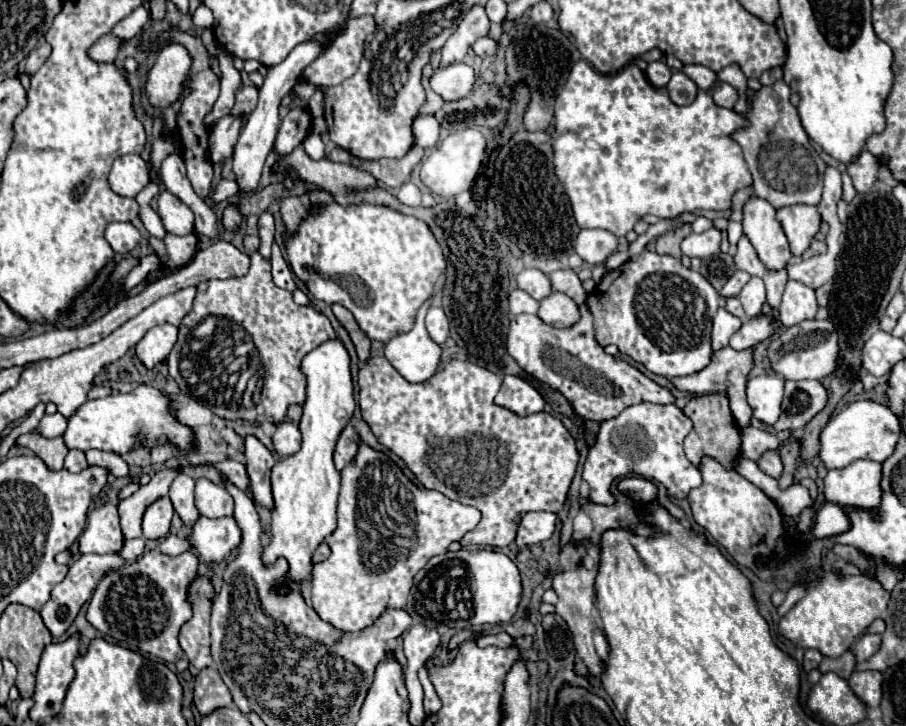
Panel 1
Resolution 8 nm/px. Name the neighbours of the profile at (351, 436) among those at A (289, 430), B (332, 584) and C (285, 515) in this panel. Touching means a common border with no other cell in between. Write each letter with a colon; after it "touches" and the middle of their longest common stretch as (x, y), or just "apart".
A: apart
B: touches (353, 457)
C: touches (334, 449)

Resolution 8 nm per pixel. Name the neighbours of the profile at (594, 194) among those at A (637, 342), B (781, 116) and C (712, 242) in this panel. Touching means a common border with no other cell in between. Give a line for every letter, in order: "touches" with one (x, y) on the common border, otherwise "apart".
A: apart
B: touches (742, 150)
C: apart

